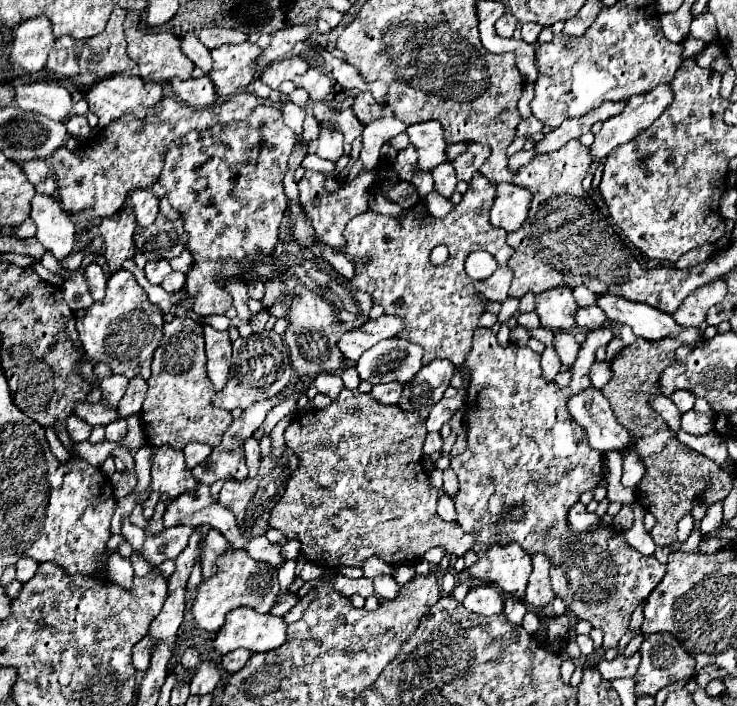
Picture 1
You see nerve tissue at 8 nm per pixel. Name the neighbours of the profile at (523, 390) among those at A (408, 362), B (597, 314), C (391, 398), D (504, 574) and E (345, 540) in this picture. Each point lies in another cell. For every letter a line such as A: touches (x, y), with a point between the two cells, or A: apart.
A: apart
B: touches (597, 328)
C: apart
D: touches (508, 544)
E: touches (466, 533)

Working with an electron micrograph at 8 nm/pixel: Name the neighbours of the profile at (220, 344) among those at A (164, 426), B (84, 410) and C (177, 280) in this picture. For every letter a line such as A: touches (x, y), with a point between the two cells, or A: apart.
A: touches (206, 360)
B: apart
C: apart

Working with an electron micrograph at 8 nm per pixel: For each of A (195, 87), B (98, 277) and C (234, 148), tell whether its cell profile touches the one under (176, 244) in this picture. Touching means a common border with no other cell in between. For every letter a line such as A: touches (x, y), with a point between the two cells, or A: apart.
A: apart
B: apart
C: touches (185, 229)

